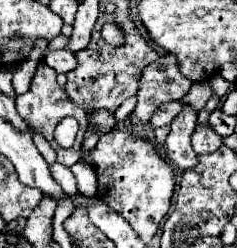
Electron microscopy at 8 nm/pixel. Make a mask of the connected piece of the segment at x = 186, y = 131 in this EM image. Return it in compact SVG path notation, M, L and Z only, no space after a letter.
M191 105L183 107L183 111L173 119L171 133L165 141L167 157L177 169L191 169L197 163L197 155L191 147L191 135L197 125L197 109Z

